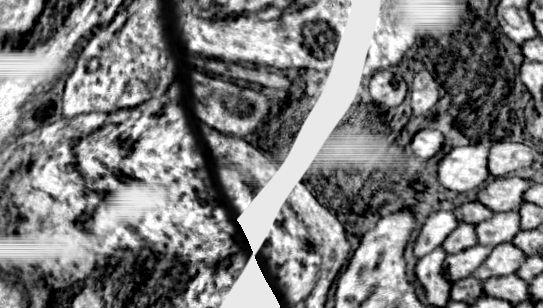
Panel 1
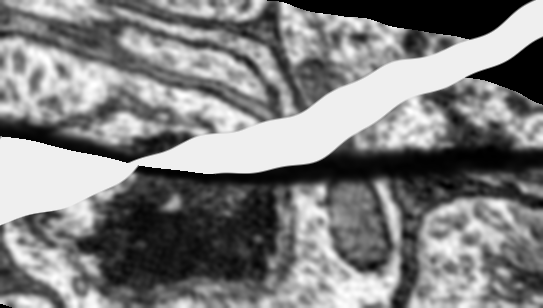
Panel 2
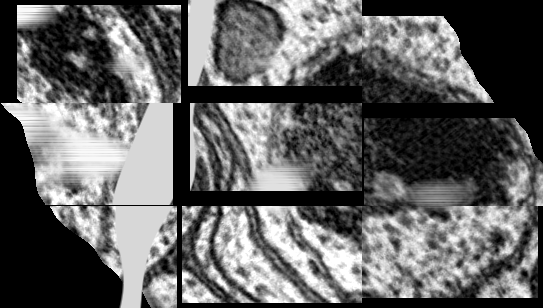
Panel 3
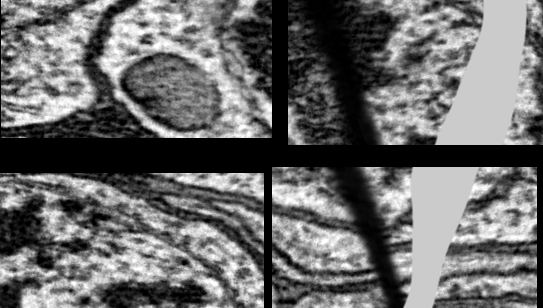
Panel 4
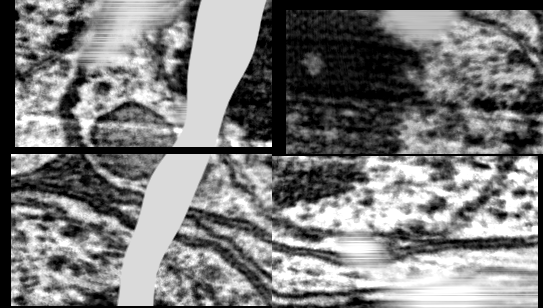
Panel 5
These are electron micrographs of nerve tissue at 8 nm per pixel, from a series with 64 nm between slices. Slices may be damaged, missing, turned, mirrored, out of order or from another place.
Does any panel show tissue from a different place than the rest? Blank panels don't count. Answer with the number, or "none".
1

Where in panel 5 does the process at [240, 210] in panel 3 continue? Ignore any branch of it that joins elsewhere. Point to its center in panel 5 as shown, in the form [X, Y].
[292, 275]

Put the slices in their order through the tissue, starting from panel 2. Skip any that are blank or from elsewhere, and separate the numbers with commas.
2, 3, 4, 5

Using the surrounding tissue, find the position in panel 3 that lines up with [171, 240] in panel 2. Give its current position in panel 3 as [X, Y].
[417, 143]

